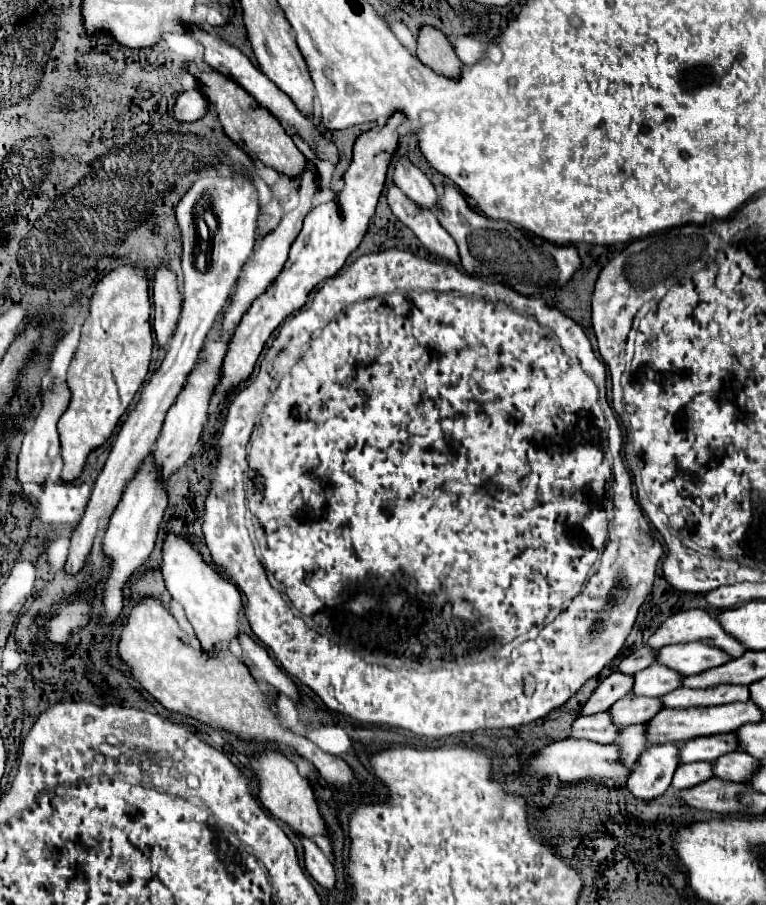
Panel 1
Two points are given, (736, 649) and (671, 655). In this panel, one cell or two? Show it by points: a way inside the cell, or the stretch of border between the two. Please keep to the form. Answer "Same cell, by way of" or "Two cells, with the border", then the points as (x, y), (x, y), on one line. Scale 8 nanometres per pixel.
Two cells, with the border (658, 650), (667, 645), (701, 642), (718, 647), (725, 653), (728, 653), (728, 656), (734, 658)

